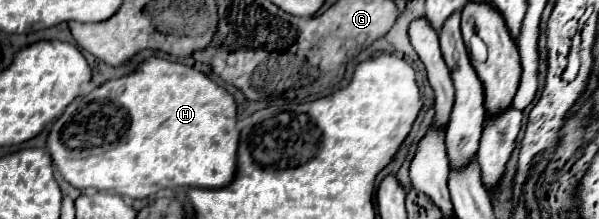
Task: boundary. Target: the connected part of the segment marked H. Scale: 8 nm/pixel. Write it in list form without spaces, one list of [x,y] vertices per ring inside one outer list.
[[[150,57],[132,75],[108,81],[96,91],[74,99],[54,123],[46,149],[72,187],[94,187],[122,197],[146,199],[162,189],[222,189],[230,185],[236,175],[238,135],[236,103],[226,89],[192,67]]]

